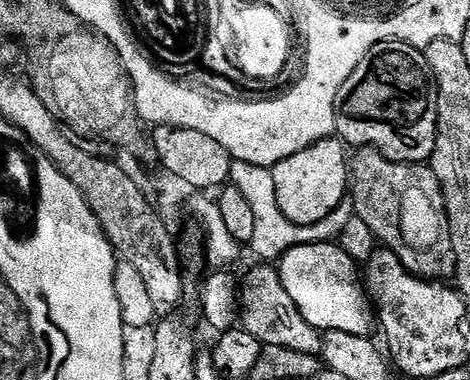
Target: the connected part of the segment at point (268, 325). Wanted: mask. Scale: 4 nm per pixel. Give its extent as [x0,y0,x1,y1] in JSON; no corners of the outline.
[239,263,322,355]

